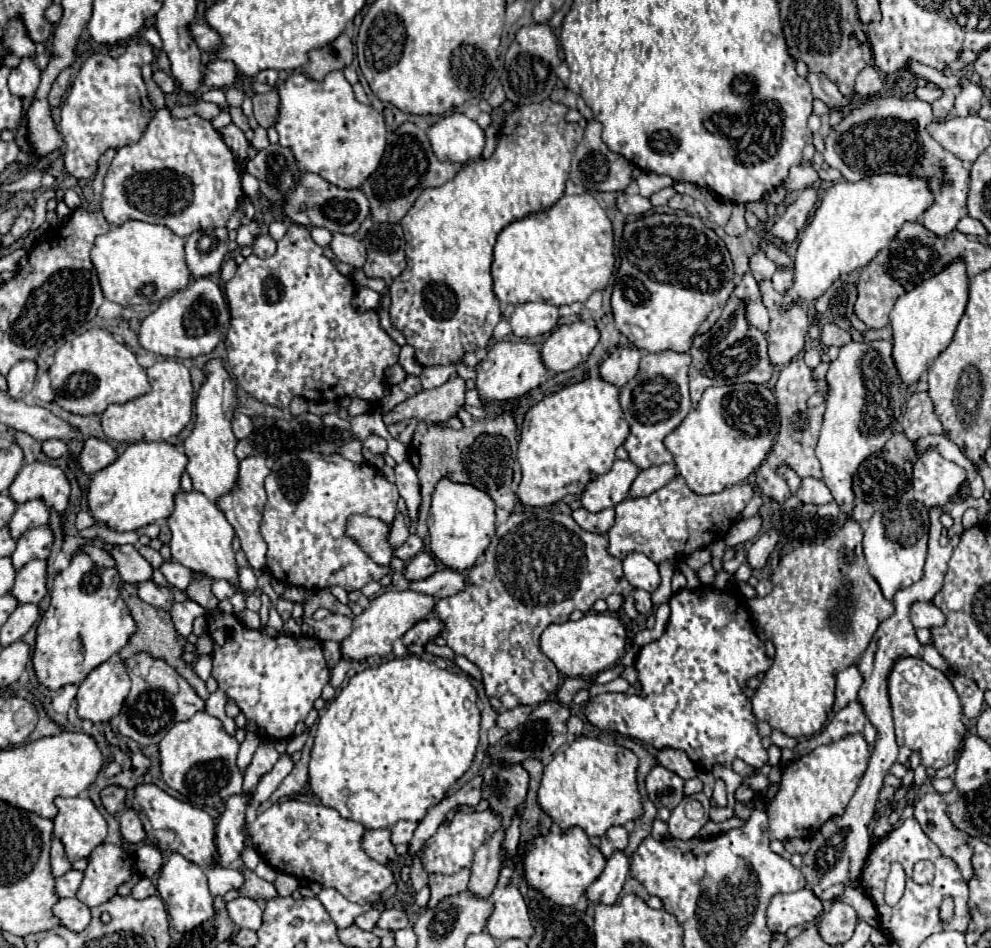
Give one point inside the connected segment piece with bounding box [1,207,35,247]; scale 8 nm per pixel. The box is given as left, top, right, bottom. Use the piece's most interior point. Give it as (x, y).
(23, 224)

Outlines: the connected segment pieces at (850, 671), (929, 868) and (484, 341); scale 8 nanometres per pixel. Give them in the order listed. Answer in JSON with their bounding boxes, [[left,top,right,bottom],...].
[[835,663,863,711],[913,861,934,885],[391,99,583,367]]

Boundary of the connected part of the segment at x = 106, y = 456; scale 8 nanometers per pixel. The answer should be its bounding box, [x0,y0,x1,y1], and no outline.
[77,437,119,475]

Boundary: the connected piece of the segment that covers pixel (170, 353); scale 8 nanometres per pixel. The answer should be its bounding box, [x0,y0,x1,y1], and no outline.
[139,277,231,359]

